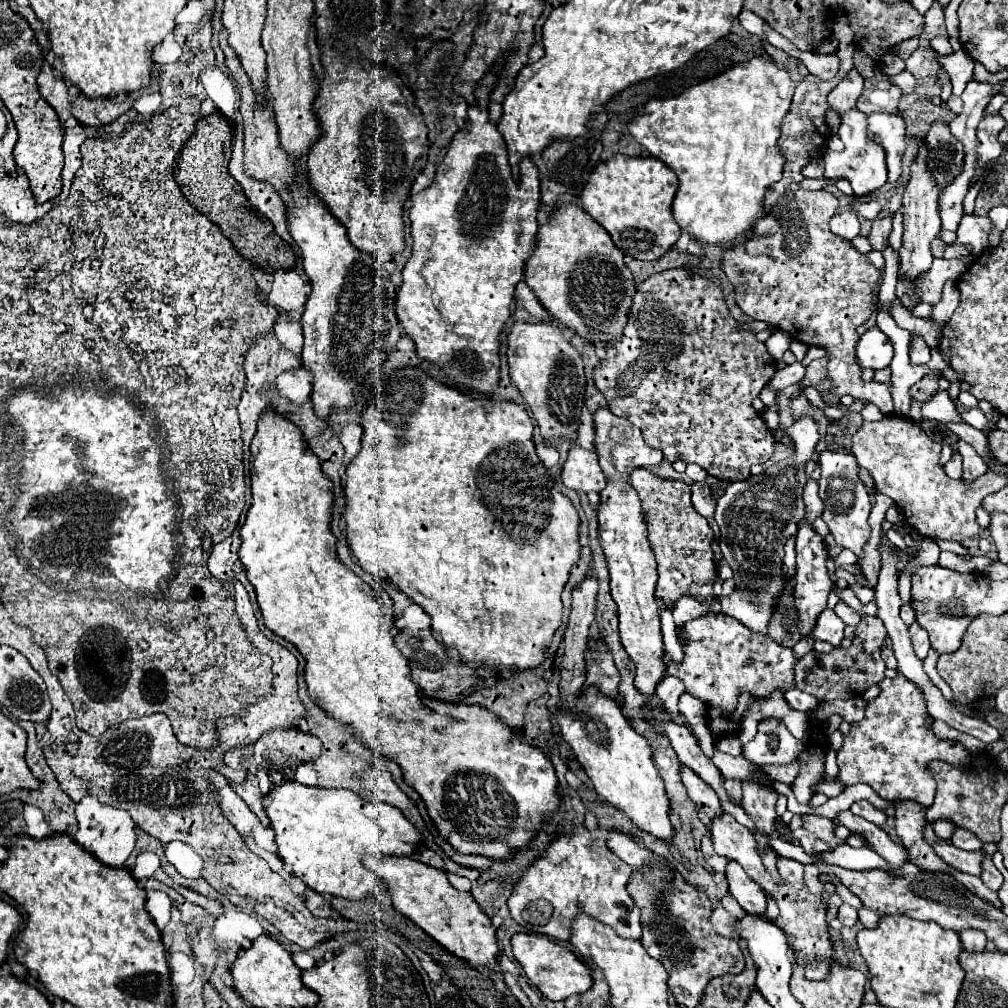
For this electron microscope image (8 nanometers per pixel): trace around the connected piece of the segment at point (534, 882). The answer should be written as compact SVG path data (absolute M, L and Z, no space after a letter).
M573 824L571 830L561 834L557 840L553 840L547 850L539 854L539 858L523 872L521 878L517 878L513 892L507 900L511 918L527 926L527 922L521 918L523 908L529 904L529 900L547 900L553 906L553 916L549 924L537 928L537 934L547 934L551 940L567 942L571 936L571 920L577 916L577 908L581 906L583 912L597 918L603 924L613 926L619 936L623 938L641 938L641 922L639 922L639 908L631 900L627 892L627 882L631 876L631 868L619 860L609 848L607 848L607 832L601 828L587 830L583 824Z

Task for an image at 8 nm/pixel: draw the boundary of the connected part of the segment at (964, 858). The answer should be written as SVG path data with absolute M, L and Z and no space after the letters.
M931 824L925 825L925 840L935 848L935 852L947 862L951 864L951 868L959 870L959 872L967 872L973 876L981 876L981 862L983 862L983 852L965 852L955 848L953 844L947 844L943 840L939 840L931 828Z

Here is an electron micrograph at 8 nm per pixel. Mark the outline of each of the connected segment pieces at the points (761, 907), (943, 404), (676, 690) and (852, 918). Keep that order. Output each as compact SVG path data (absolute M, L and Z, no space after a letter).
M737 862L727 864L727 880L729 880L731 896L739 902L739 906L747 914L761 916L765 912L765 906L767 906L765 892L759 888L759 884L755 884L747 876L747 872Z
M947 390L938 392L931 401L922 405L921 415L923 418L933 419L940 423L962 422L961 416L954 408L949 399Z
M667 674L667 678L661 680L661 684L657 686L657 696L661 700L661 708L669 714L671 722L677 722L679 724L679 718L677 718L677 702L679 702L679 696L685 692L683 688L683 682L679 678L673 678Z
M843 904L843 906L839 908L839 912L837 912L837 918L843 922L843 926L853 927L858 920L857 910L855 910L853 906Z

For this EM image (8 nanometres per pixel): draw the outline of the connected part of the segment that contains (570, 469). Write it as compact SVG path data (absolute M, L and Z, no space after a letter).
M573 446L561 468L561 480L565 486L577 492L601 492L605 488L605 474L599 466L595 452L581 446Z

